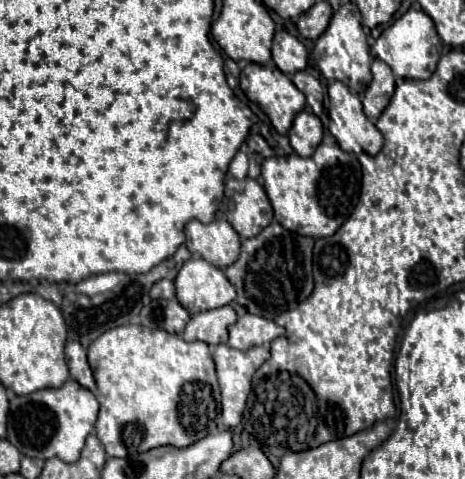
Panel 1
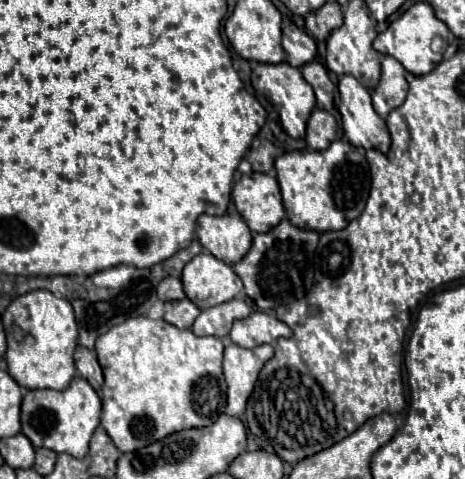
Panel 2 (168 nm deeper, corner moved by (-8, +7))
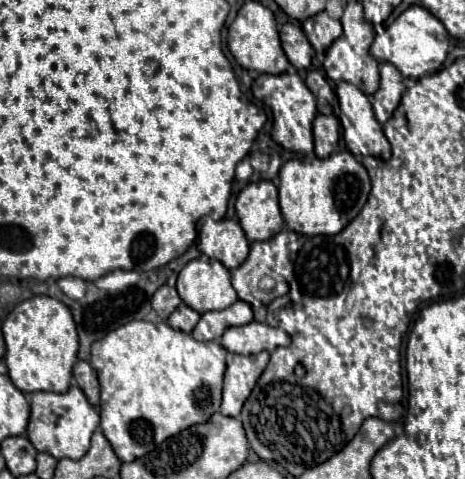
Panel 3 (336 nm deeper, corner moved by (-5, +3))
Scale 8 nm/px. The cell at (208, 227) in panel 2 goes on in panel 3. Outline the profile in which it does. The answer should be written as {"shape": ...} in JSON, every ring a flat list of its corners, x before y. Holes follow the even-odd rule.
{"shape":[[203,217,199,223,197,249,207,257,221,261,227,269,235,269,247,259,249,241,237,221,213,221,211,217]]}

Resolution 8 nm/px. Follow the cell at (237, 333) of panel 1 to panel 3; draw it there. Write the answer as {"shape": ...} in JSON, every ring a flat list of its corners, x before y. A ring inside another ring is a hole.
{"shape":[[251,321,241,327,229,327,221,337,221,345,227,351,239,355,257,355,259,351,271,353,273,349,287,347,289,343,291,339,283,329,257,321]]}

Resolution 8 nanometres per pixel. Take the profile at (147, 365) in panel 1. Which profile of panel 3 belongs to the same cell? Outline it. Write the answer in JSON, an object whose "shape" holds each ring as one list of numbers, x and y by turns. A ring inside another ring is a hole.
{"shape":[[144,320,125,323,111,331,111,335,99,339,99,343,93,343,91,367,97,371,100,383,101,429,117,457,127,463,143,457,171,435,177,435,195,423,205,423,213,413,217,413,221,403,225,357,227,349,217,341,195,341,189,333,175,331,167,323]]}

